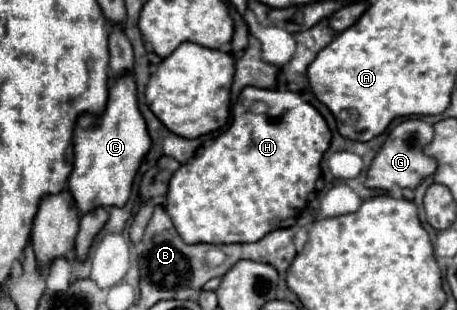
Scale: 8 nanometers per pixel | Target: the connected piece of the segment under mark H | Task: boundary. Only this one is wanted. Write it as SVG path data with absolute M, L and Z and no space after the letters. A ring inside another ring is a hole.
M244 88L234 110L232 110L232 124L226 132L222 132L212 146L208 146L204 150L202 156L192 158L190 162L182 164L176 174L170 180L170 188L168 188L168 202L166 202L166 212L170 214L176 232L184 238L184 242L188 244L198 244L198 242L208 242L208 244L232 244L232 242L258 242L260 238L264 238L264 234L272 232L274 228L278 228L278 224L290 216L296 216L302 212L302 208L308 202L308 196L315 191L316 181L321 176L320 160L324 156L324 152L330 146L330 130L324 122L324 118L318 114L318 110L314 106L310 106L308 102L304 102L296 92L290 90L264 90L264 88Z

